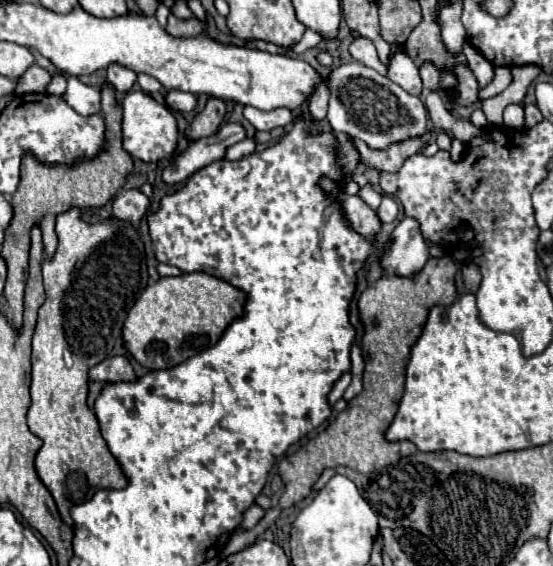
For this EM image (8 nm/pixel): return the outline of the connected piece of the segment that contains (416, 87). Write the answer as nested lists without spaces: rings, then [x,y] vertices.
[[[401,47],[397,49],[395,57],[393,57],[391,63],[389,63],[389,73],[387,73],[387,77],[389,77],[391,81],[395,81],[397,85],[401,85],[407,93],[411,93],[411,95],[421,95],[423,85],[419,71],[417,71],[417,65],[415,65],[415,61],[407,55],[405,49],[401,49]]]

